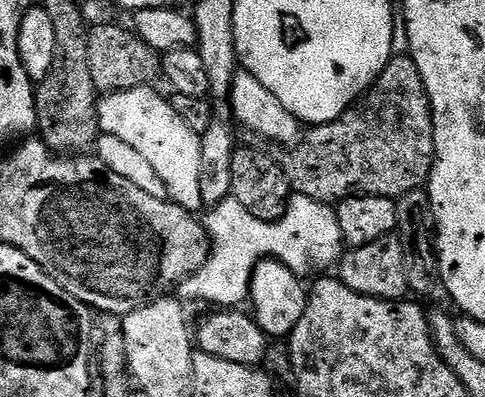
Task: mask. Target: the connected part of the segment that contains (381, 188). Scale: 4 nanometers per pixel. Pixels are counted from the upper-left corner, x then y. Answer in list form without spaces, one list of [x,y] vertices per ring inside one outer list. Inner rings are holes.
[[[411,55],[393,56],[392,61],[384,67],[382,74],[372,83],[372,87],[368,89],[366,95],[359,101],[358,106],[346,109],[337,120],[332,120],[328,124],[315,125],[309,132],[312,133],[309,136],[307,133],[303,137],[302,142],[281,151],[284,153],[279,153],[278,159],[284,168],[288,183],[292,185],[295,195],[314,198],[323,204],[335,205],[337,202],[345,200],[347,196],[391,196],[393,198],[405,196],[427,185],[428,177],[432,174],[432,166],[436,163],[434,126],[432,125],[432,103],[426,94],[426,86],[422,82],[422,74],[418,70],[416,63],[412,61]]]

